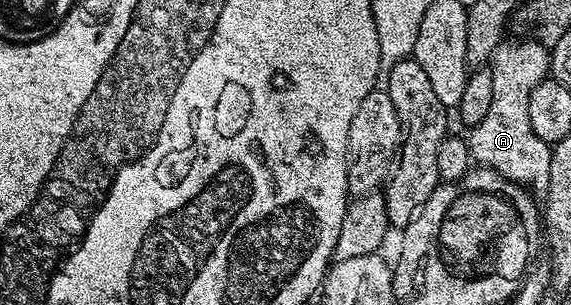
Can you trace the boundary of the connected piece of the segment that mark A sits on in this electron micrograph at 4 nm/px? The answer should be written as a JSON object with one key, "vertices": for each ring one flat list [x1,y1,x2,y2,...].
{"vertices":[[521,38,518,42,502,40,495,48,488,67,491,72,491,104,487,116,468,131,467,141,474,163,496,170,507,180,518,182,530,191,541,192,549,185,553,152,550,143,535,136,529,105,531,92,550,73,551,54,541,42,529,38]]}

